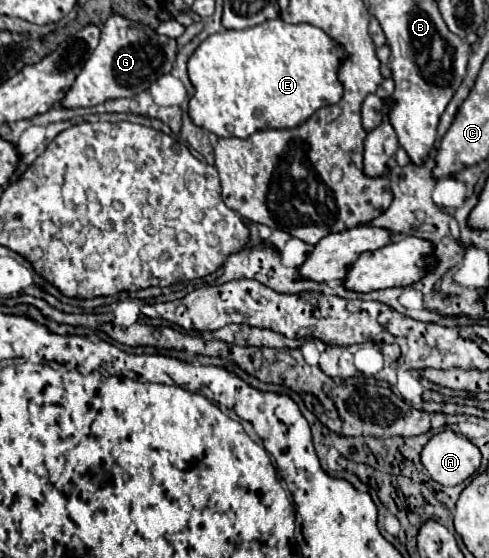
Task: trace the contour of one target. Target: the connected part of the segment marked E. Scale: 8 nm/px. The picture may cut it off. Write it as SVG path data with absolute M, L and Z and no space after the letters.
M271 19L271 21L265 21L261 25L255 25L255 27L249 27L249 29L241 29L241 31L235 31L235 29L221 29L219 33L213 33L209 35L195 51L193 55L189 57L187 61L187 75L189 75L189 81L195 89L193 97L189 99L189 117L191 121L209 131L209 133L215 133L217 137L237 137L237 139L247 139L251 137L255 131L261 131L261 129L291 129L291 127L297 127L301 123L305 123L319 107L325 107L325 105L333 105L341 99L343 95L343 87L337 79L337 69L339 69L339 63L341 59L345 57L345 51L335 45L329 35L325 31L321 31L319 27L315 25L309 25L309 23L299 23L299 25L291 25L291 23L285 23L283 19Z

